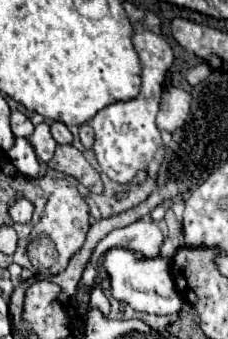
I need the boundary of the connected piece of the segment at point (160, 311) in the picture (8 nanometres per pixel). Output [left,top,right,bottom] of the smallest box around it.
[103,249,183,315]

